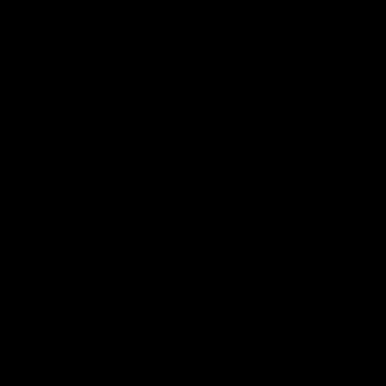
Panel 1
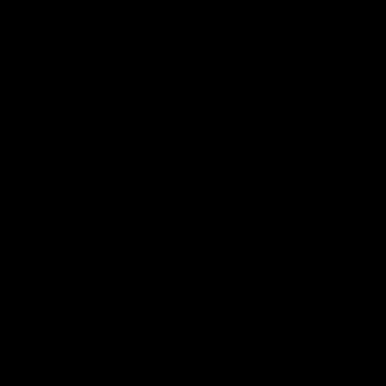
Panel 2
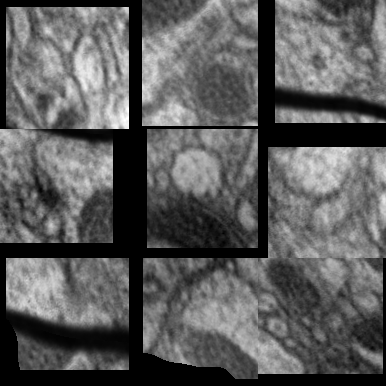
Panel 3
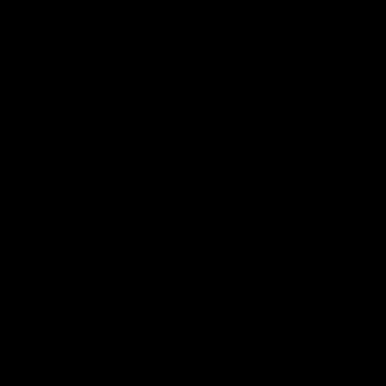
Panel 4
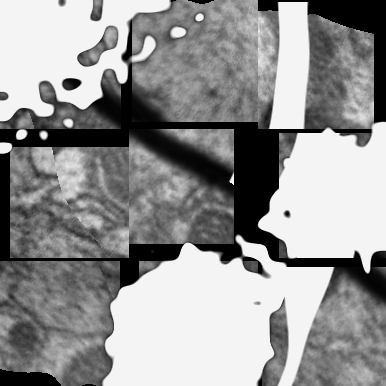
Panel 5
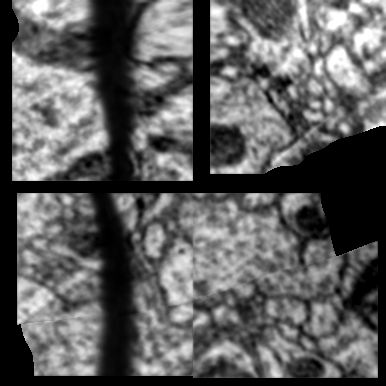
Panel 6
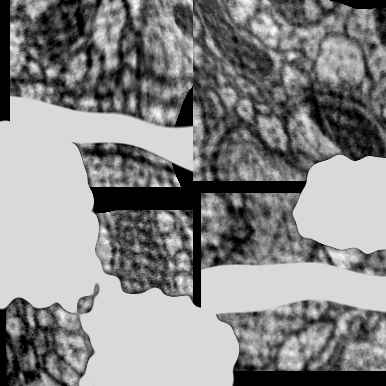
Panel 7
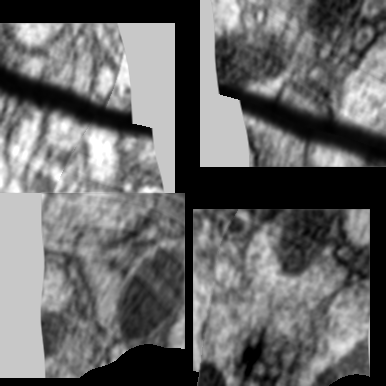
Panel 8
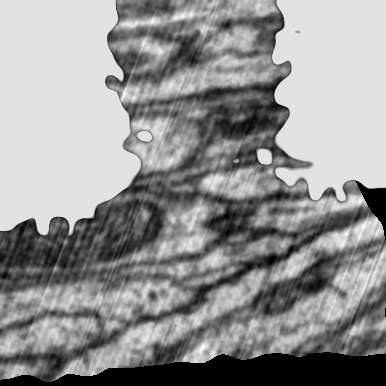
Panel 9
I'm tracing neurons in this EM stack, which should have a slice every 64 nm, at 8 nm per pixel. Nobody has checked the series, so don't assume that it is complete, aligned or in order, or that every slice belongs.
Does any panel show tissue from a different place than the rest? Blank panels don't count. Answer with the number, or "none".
9

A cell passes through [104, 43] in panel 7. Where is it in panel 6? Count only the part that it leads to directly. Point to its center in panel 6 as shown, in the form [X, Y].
[324, 317]

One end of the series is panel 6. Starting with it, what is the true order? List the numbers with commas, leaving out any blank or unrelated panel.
6, 5, 3, 8, 7

